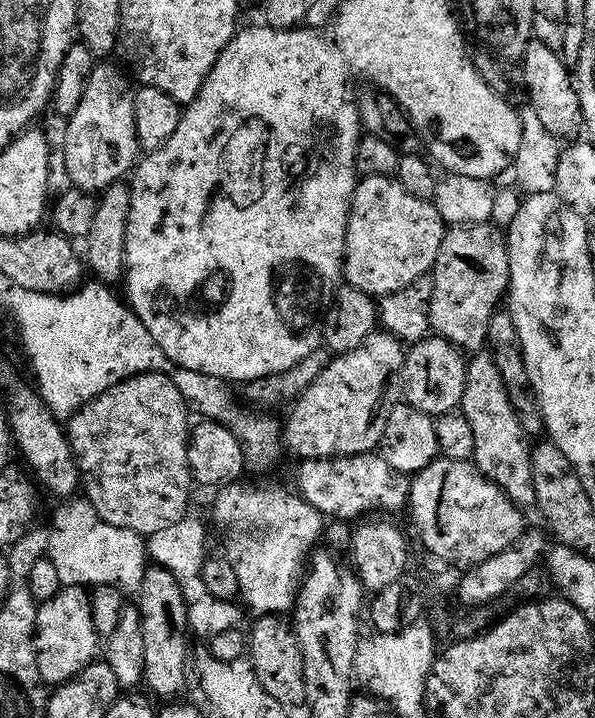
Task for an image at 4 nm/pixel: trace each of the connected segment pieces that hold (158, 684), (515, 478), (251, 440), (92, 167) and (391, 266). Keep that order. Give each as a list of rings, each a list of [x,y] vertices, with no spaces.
[[[159,566],[145,567],[138,589],[138,607],[143,635],[143,683],[156,696],[176,698],[184,688],[184,659],[188,656],[188,603],[180,592],[178,582],[170,570]]]
[[[481,350],[467,361],[464,373],[464,396],[460,400],[458,408],[459,411],[466,414],[466,418],[470,422],[470,431],[474,434],[474,454],[471,463],[475,464],[476,469],[486,478],[493,480],[518,506],[535,505],[534,482],[530,474],[532,454],[527,446],[522,426],[514,414],[514,406],[504,393],[502,374],[498,374],[498,366],[494,366],[492,357],[488,355],[487,351]]]
[[[175,366],[167,369],[168,377],[178,386],[178,394],[187,402],[189,409],[193,413],[201,412],[199,415],[205,420],[217,420],[220,424],[226,424],[231,428],[233,434],[239,438],[244,445],[245,453],[257,452],[260,456],[272,460],[276,456],[276,451],[282,448],[282,428],[268,416],[248,416],[236,409],[236,404],[232,401],[232,392],[225,381],[214,378],[210,374],[202,374],[198,370],[186,370]]]
[[[112,62],[97,63],[96,69],[90,74],[90,82],[86,82],[78,110],[67,117],[65,124],[68,125],[64,128],[62,141],[66,174],[70,174],[71,187],[93,194],[100,194],[112,183],[127,177],[138,160],[132,101],[134,84],[123,71],[120,73],[108,63]]]
[[[365,175],[352,195],[348,229],[344,235],[343,279],[373,298],[402,290],[402,286],[410,286],[414,278],[431,273],[445,231],[446,223],[432,200],[406,194],[391,176]]]

